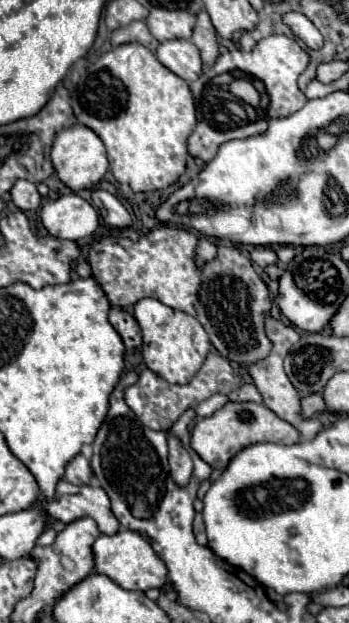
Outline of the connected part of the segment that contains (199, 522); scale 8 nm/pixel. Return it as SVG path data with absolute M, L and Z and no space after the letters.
M195 501L193 533L195 533L195 539L197 539L199 545L205 545L205 543L207 543L207 537L205 537L205 525L203 525L203 519L201 519L201 501Z

